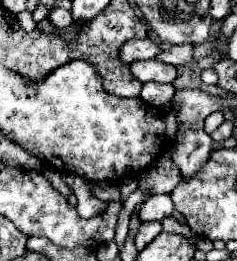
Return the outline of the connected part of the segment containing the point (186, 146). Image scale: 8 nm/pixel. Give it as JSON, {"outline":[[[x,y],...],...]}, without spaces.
{"outline":[[[179,132],[171,150],[173,162],[181,168],[181,176],[193,176],[203,162],[209,160],[213,138],[205,132]]]}

